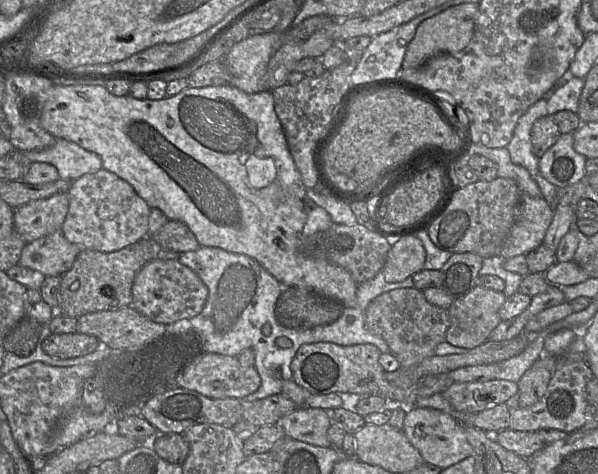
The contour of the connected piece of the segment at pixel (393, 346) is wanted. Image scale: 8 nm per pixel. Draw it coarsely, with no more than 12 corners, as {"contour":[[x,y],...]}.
{"contour":[[415,287],[385,292],[364,313],[400,366],[435,354],[448,310]]}

